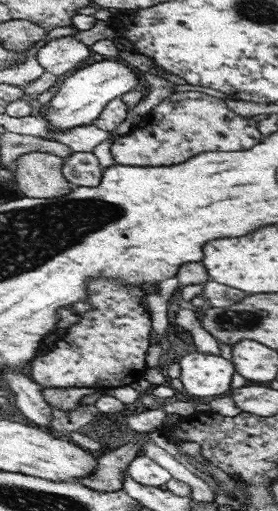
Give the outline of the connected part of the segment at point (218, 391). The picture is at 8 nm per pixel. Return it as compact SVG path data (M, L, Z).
M197 351L179 360L180 381L191 399L215 398L231 390L231 378L235 369L231 361L212 354Z

